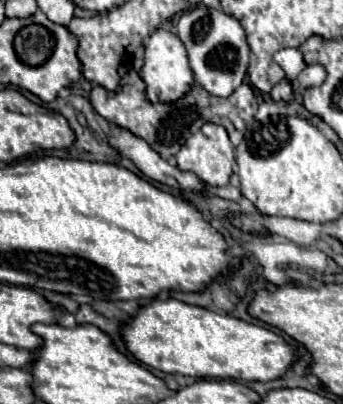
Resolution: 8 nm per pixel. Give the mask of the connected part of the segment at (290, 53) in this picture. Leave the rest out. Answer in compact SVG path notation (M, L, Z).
M283 48L275 54L275 62L285 70L287 78L293 80L307 66L303 60L303 52L299 48Z

